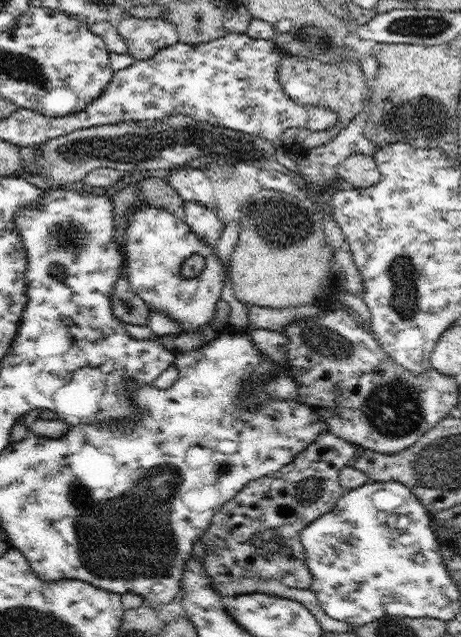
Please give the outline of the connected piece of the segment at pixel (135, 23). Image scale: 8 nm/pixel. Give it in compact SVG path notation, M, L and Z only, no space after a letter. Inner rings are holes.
M125 16L116 27L128 46L128 53L136 60L151 58L158 50L180 41L175 25L161 17Z

